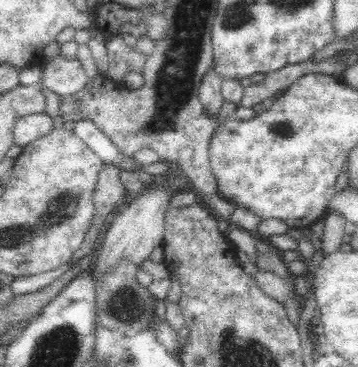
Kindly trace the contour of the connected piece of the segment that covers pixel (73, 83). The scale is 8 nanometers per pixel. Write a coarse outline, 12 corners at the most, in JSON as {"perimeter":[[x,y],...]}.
{"perimeter":[[56,56],[41,75],[43,89],[62,98],[89,82],[77,57]]}

